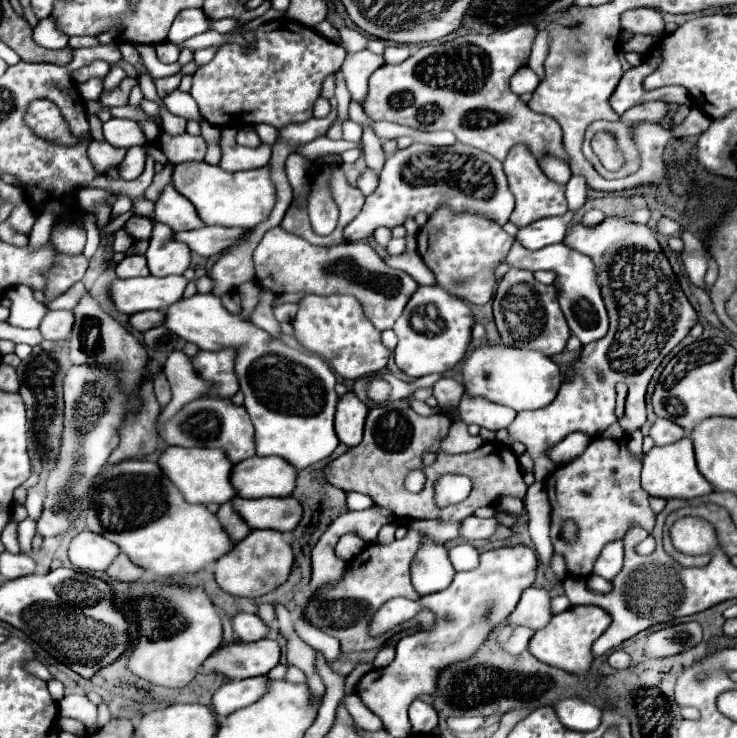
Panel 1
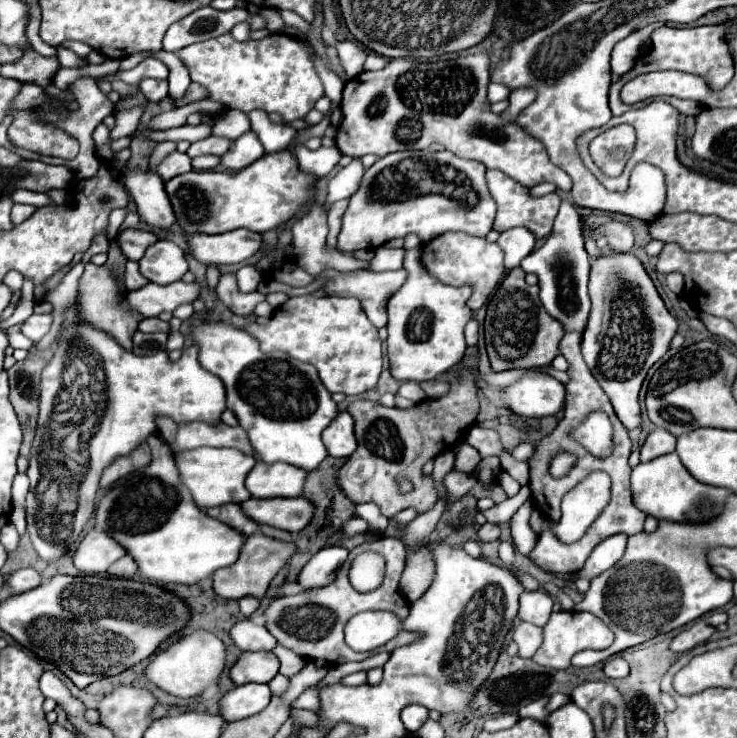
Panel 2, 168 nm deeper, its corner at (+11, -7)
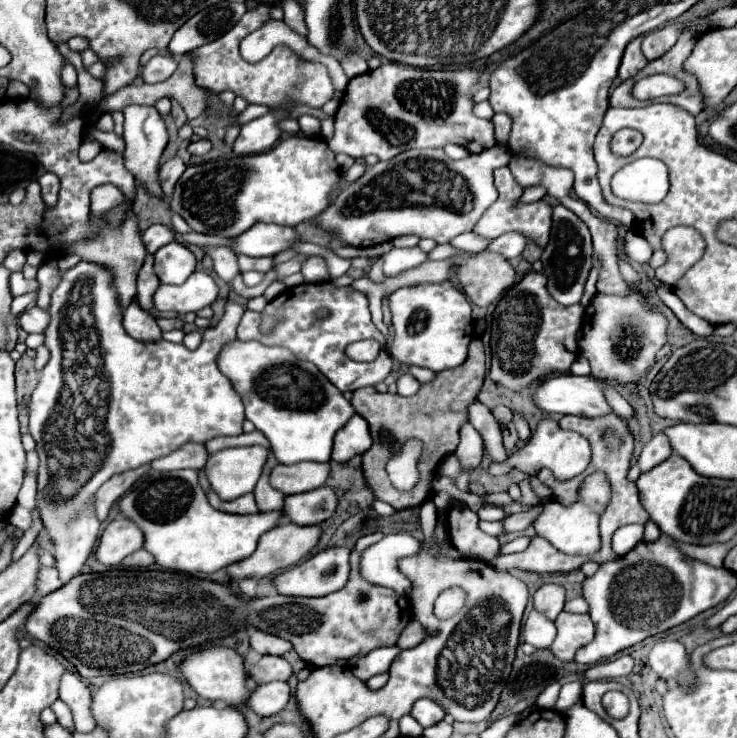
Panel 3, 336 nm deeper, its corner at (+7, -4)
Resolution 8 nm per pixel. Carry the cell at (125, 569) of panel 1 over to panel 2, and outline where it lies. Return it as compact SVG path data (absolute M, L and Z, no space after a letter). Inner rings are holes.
M125 555L121 557L117 563L113 563L109 567L109 573L115 575L115 577L123 577L123 579L133 579L135 573L137 573L137 563L131 555Z

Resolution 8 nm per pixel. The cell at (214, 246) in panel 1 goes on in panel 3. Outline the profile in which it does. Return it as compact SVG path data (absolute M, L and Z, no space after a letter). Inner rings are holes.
M259 222L241 236L231 238L229 248L235 254L245 254L245 256L275 256L281 250L287 250L297 240L299 238L293 228Z

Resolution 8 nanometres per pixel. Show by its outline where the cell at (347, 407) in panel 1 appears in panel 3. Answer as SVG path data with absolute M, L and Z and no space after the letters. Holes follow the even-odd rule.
M355 414L335 436L333 456L335 462L351 460L357 454L363 454L371 448L371 436L369 436L369 424L365 418Z

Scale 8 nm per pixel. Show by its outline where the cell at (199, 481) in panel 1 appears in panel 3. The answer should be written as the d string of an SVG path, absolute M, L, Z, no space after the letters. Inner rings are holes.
M263 446L225 448L209 454L203 470L211 490L215 490L221 500L235 500L253 492L265 460L267 450Z

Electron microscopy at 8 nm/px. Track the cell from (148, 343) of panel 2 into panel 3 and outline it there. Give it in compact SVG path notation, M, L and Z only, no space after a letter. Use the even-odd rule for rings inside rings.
M133 302L125 310L125 314L123 314L123 326L125 326L127 334L133 336L139 342L161 340L161 330L159 330L155 318L151 318L137 302Z

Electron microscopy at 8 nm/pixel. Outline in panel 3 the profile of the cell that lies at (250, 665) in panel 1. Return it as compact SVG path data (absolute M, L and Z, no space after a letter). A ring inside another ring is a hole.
M263 656L251 670L249 678L255 684L273 682L273 680L287 680L291 676L291 666L283 656Z

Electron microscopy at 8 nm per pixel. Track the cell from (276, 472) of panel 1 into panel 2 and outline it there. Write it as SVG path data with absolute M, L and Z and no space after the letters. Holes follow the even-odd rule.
M257 463L247 475L247 489L253 497L299 497L307 473L289 463Z

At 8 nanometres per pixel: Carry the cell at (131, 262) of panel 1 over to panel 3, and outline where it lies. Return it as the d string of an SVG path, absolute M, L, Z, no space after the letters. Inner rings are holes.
M149 254L147 258L145 258L145 262L143 262L143 268L139 270L139 278L137 278L137 290L139 290L139 294L137 294L137 302L141 304L141 308L143 310L149 310L151 308L151 296L153 296L153 292L159 288L159 280L157 280L157 276L155 276L155 272L153 272L153 256Z

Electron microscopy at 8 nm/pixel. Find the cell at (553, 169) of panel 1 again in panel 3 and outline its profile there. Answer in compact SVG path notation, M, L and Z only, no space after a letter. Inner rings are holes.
M531 186L531 188L525 188L525 192L521 196L521 202L537 202L545 194L547 194L547 190L543 186Z

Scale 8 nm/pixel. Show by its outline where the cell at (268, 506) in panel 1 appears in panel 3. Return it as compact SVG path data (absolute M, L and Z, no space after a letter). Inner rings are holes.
M321 486L313 492L285 496L285 504L281 508L285 522L293 522L297 526L313 526L327 520L337 506L337 498L333 490Z

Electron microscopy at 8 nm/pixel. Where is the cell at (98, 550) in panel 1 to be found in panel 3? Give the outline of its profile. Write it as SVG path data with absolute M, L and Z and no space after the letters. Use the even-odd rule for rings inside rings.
M115 518L103 530L95 550L95 558L103 566L119 566L125 556L137 552L139 548L143 548L141 530L131 520Z

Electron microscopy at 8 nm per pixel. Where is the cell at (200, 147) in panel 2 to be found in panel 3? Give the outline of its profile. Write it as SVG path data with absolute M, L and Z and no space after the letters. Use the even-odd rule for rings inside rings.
M197 140L197 142L191 142L189 144L189 154L193 154L193 156L203 156L203 154L207 154L209 150L213 148L213 144L211 144L211 140Z

